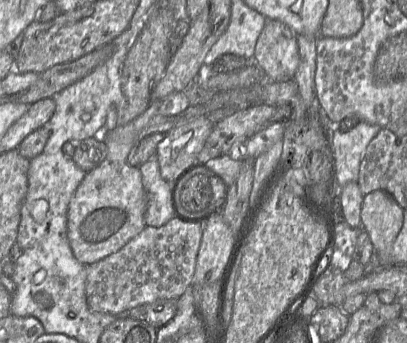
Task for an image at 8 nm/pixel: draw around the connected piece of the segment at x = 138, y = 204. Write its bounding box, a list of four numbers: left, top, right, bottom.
[67,160,147,265]

